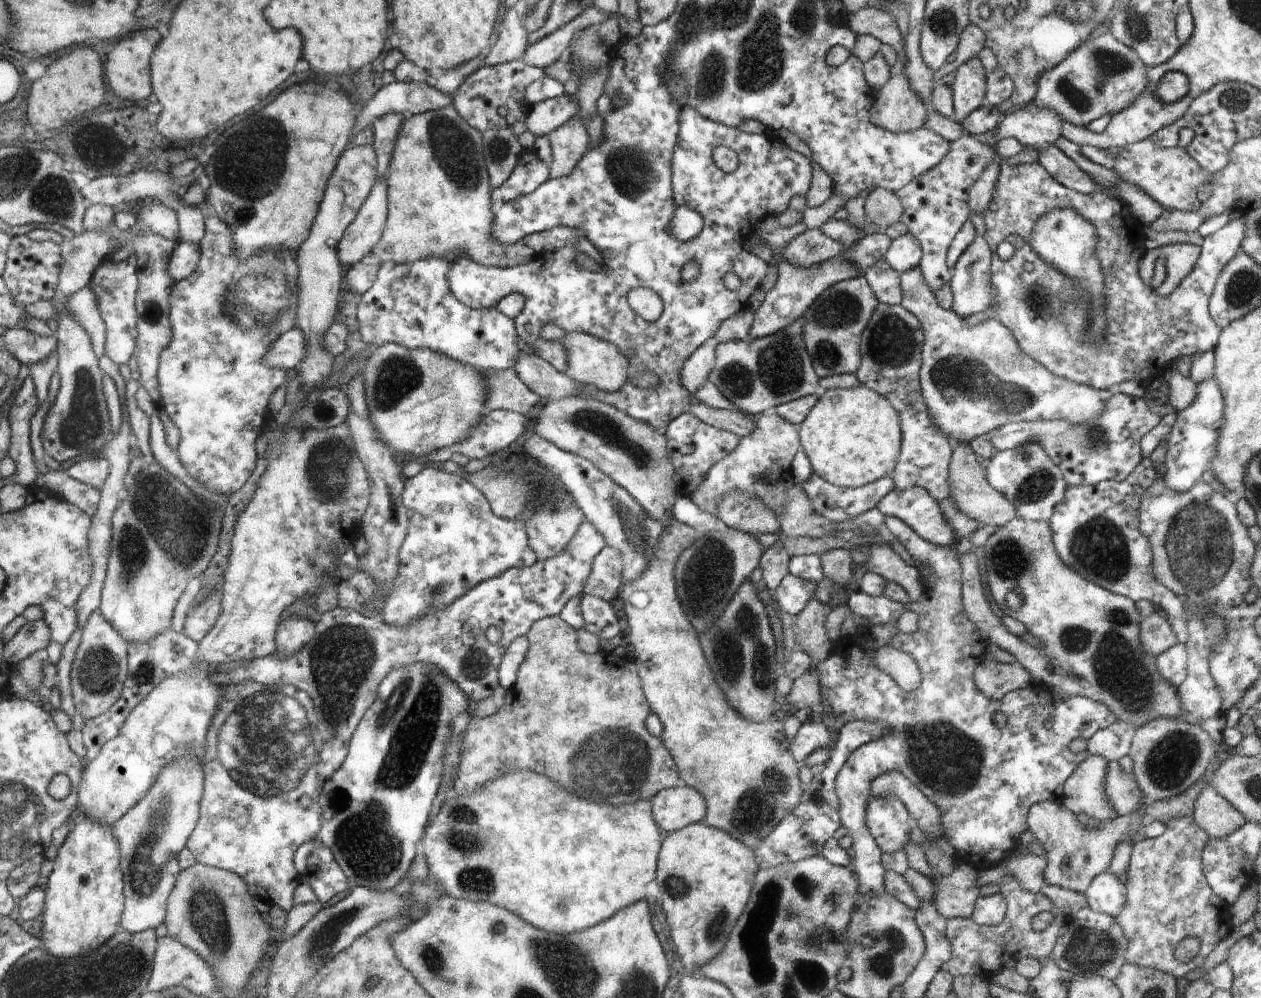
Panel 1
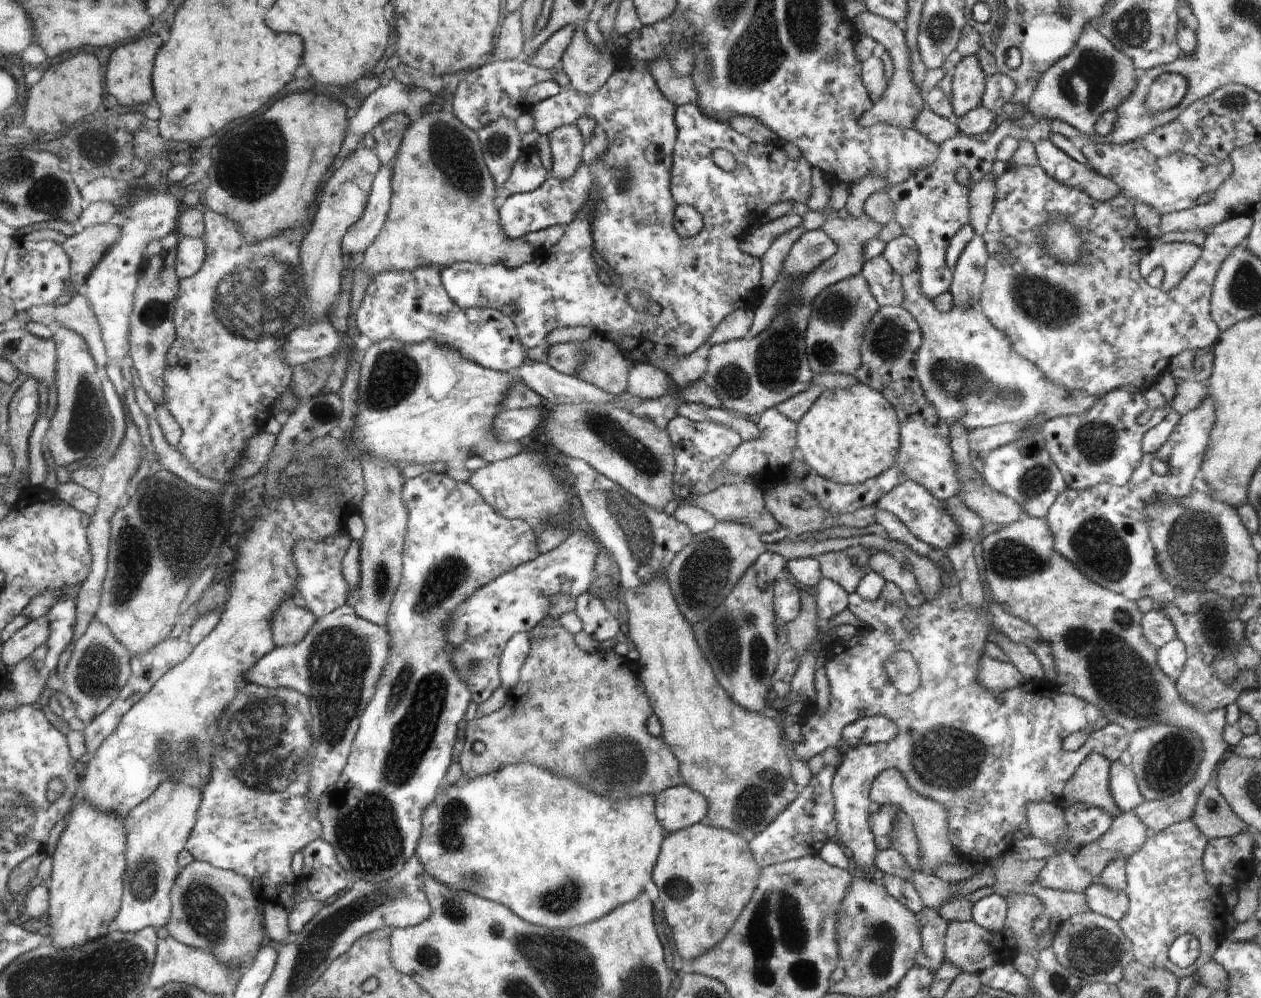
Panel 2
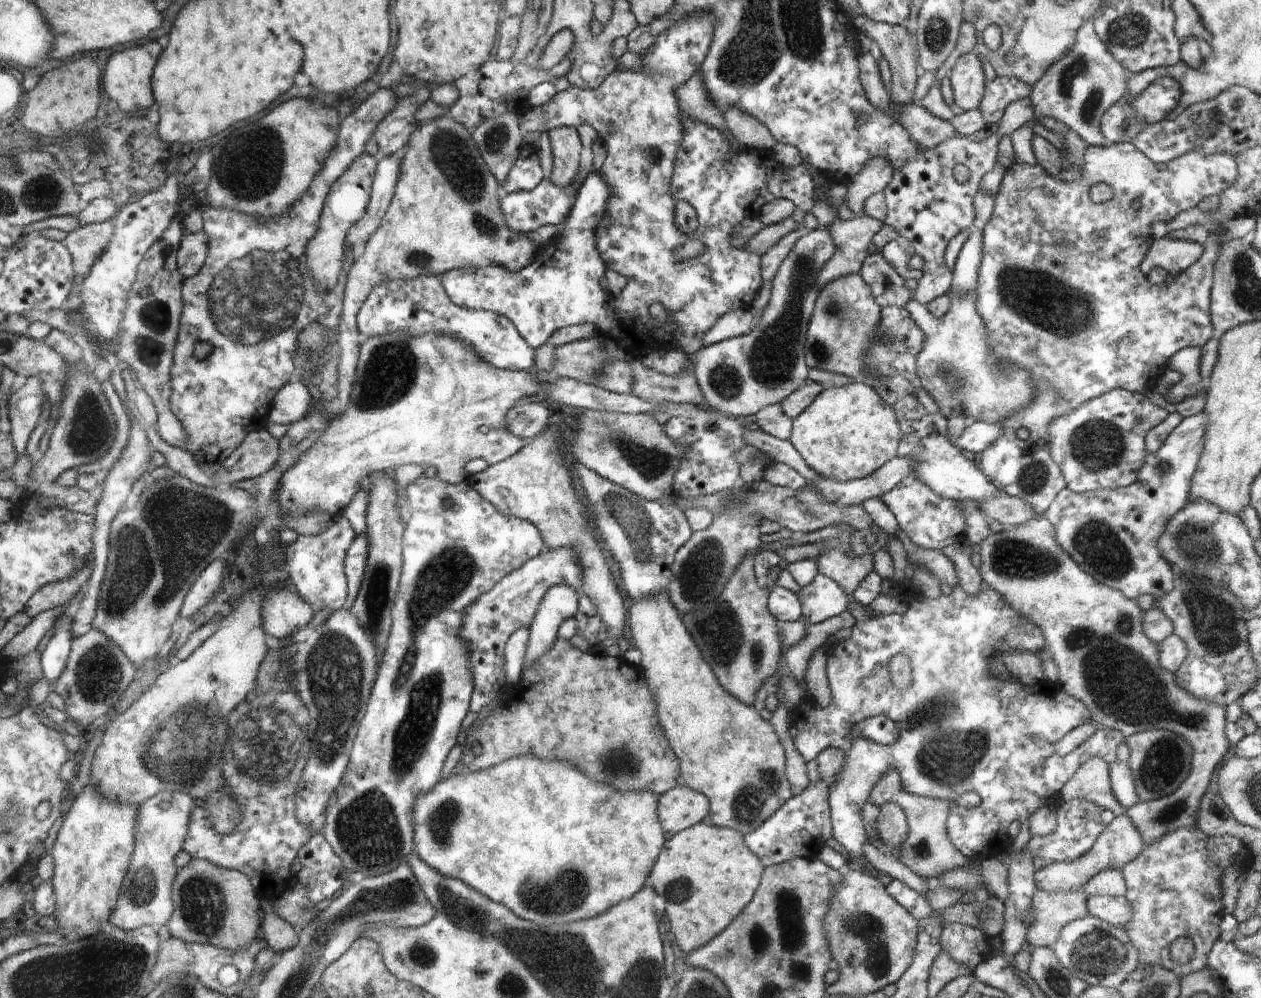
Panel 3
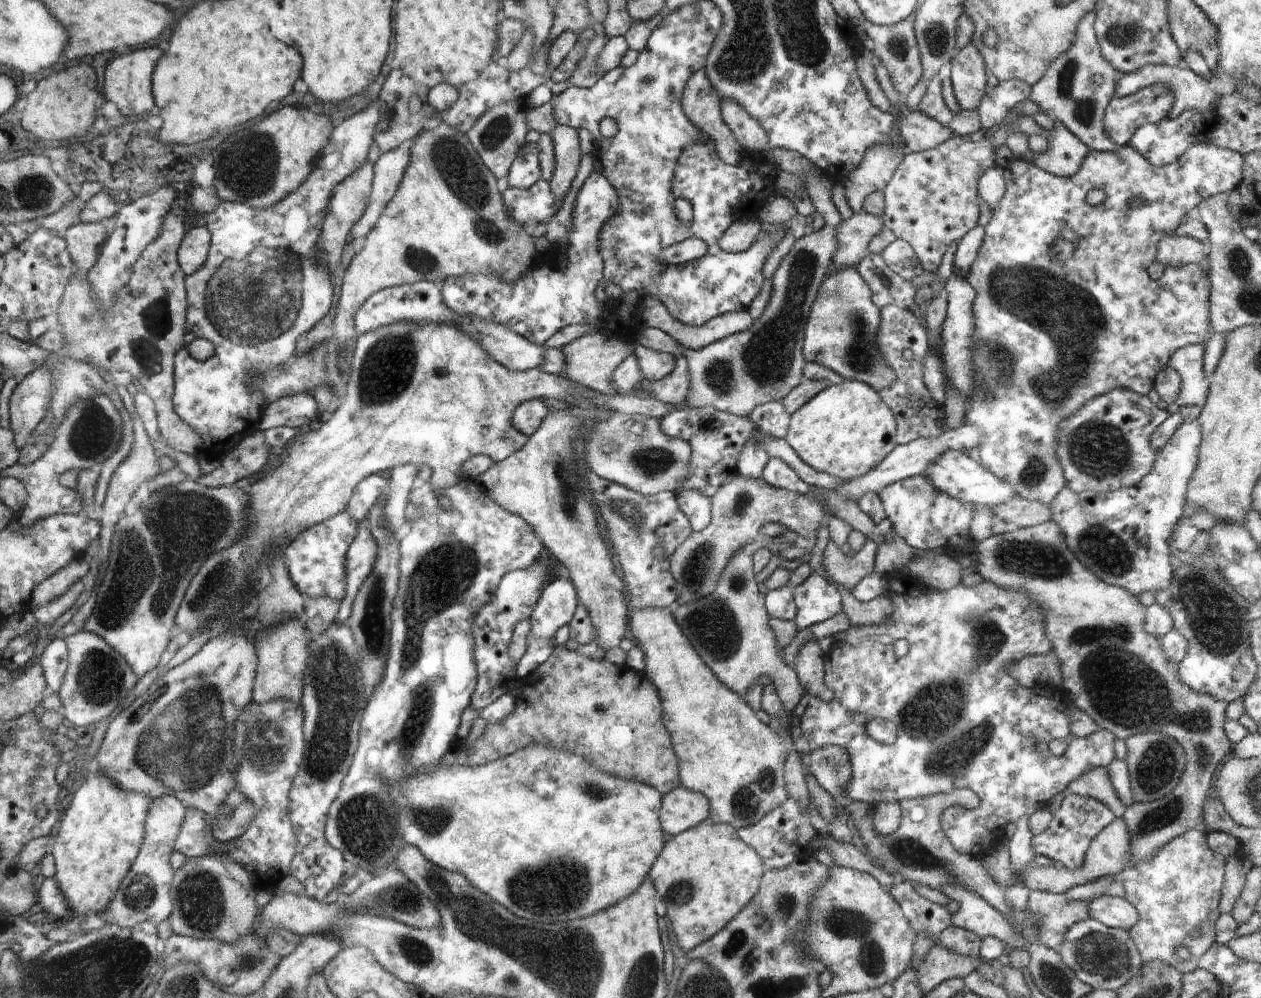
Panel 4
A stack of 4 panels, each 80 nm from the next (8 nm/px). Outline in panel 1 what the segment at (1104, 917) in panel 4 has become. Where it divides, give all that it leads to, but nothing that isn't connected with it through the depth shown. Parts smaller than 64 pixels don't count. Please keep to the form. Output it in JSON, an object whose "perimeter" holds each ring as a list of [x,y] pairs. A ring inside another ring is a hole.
{"perimeter":[[[1106,869],[1094,878],[1085,895],[1092,910],[1116,918],[1125,903],[1126,887],[1114,873]]]}

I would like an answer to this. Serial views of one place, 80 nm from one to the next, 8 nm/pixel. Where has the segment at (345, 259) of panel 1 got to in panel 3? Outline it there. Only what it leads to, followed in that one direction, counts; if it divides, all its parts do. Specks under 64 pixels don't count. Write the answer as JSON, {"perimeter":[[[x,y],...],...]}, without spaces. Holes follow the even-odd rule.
{"perimeter":[[[406,147],[400,149],[398,154],[379,159],[377,176],[374,179],[374,200],[370,200],[370,212],[366,212],[366,220],[360,219],[358,224],[354,224],[350,240],[346,240],[351,248],[354,244],[368,242],[373,232],[381,226],[381,220],[389,210],[389,204],[396,192],[397,180],[401,174],[401,156],[405,150]]]}

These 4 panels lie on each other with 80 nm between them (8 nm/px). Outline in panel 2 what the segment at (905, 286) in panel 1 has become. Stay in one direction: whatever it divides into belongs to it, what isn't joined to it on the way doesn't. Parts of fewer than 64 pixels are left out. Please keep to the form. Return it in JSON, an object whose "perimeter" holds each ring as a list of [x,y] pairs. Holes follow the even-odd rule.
{"perimeter":[[[990,174],[982,180],[974,183],[969,194],[969,224],[971,224],[974,236],[965,246],[954,266],[953,279],[949,288],[953,296],[953,307],[949,311],[939,311],[932,300],[921,290],[920,274],[911,272],[901,277],[904,291],[901,304],[917,320],[922,340],[918,349],[915,369],[920,381],[924,396],[930,404],[933,404],[938,418],[946,423],[949,428],[954,423],[960,423],[966,430],[974,430],[980,427],[993,427],[1004,423],[1030,423],[1037,417],[1047,421],[1059,416],[1081,415],[1086,412],[1100,397],[1086,391],[1069,391],[1062,384],[1054,382],[1047,377],[1035,364],[1027,358],[1020,356],[1012,347],[1009,338],[998,330],[988,317],[979,310],[979,298],[985,279],[985,264],[989,258],[986,244],[982,235],[996,200],[995,180]]]}

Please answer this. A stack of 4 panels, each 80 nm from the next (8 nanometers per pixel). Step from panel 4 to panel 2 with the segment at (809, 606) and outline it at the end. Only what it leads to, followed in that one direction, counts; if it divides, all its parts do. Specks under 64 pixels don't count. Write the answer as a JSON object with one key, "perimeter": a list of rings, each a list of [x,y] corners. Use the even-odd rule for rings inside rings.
{"perimeter":[[[904,481],[903,483],[898,483],[890,492],[887,492],[884,496],[880,497],[880,500],[875,506],[875,522],[882,524],[886,532],[889,534],[889,538],[894,541],[901,542],[904,545],[907,545],[908,548],[911,548],[919,556],[924,556],[924,558],[929,558],[932,562],[940,568],[943,573],[945,573],[944,580],[945,583],[943,587],[938,592],[938,598],[932,598],[932,600],[925,599],[921,605],[917,607],[911,607],[906,604],[905,607],[899,607],[898,605],[891,605],[890,602],[887,602],[885,599],[880,598],[879,591],[882,586],[882,580],[877,572],[871,571],[869,574],[864,575],[859,580],[859,585],[856,587],[854,592],[848,594],[842,586],[840,586],[836,581],[822,577],[820,582],[815,586],[818,590],[815,599],[818,605],[819,618],[821,620],[829,620],[833,616],[836,616],[844,608],[850,609],[850,612],[862,622],[862,626],[858,628],[856,634],[843,643],[844,652],[835,656],[831,660],[826,660],[823,664],[824,672],[826,678],[828,679],[830,685],[830,704],[828,710],[825,713],[820,713],[814,702],[806,702],[803,710],[800,713],[801,716],[801,727],[800,734],[801,740],[798,743],[793,744],[793,749],[795,750],[796,756],[802,760],[808,762],[812,757],[817,754],[821,754],[827,747],[839,747],[841,743],[841,732],[842,729],[851,722],[862,718],[863,716],[874,716],[882,715],[887,716],[888,719],[893,720],[894,724],[899,728],[899,731],[896,733],[896,736],[890,740],[889,743],[876,743],[876,744],[861,744],[852,748],[846,752],[837,768],[836,774],[833,778],[833,783],[831,786],[833,796],[835,798],[835,819],[837,822],[837,839],[840,841],[834,843],[834,841],[828,841],[823,847],[819,848],[818,855],[822,860],[825,860],[828,864],[831,864],[835,867],[840,867],[841,869],[853,869],[855,872],[858,872],[860,875],[868,874],[868,878],[872,879],[871,876],[876,872],[877,866],[875,865],[875,856],[877,850],[888,849],[891,846],[891,840],[893,839],[893,832],[895,831],[895,826],[897,825],[897,816],[898,810],[900,810],[896,805],[881,805],[874,806],[872,805],[871,799],[869,798],[869,790],[871,789],[871,784],[874,782],[874,779],[882,772],[884,769],[895,768],[902,773],[902,776],[906,779],[906,782],[922,796],[931,798],[941,804],[944,807],[944,810],[947,812],[947,827],[948,827],[948,838],[950,842],[958,850],[959,854],[966,856],[971,863],[974,862],[986,862],[990,863],[992,859],[1002,856],[1004,852],[1007,852],[1009,849],[1014,850],[1014,840],[1018,840],[1014,837],[1014,831],[1020,830],[1025,834],[1025,836],[1030,836],[1029,824],[1027,821],[1027,808],[1030,803],[1037,802],[1047,802],[1047,803],[1058,803],[1062,799],[1062,790],[1064,790],[1066,782],[1072,778],[1074,772],[1080,763],[1088,756],[1090,753],[1100,753],[1101,755],[1106,756],[1110,762],[1118,761],[1119,756],[1127,750],[1129,747],[1130,736],[1128,733],[1116,723],[1108,723],[1107,716],[1103,715],[1103,712],[1092,703],[1086,702],[1083,698],[1076,696],[1075,694],[1068,693],[1058,693],[1058,685],[1055,681],[1049,680],[1046,677],[1037,684],[1036,686],[1022,687],[1018,685],[1017,687],[1011,688],[1009,691],[1004,691],[998,697],[992,691],[988,691],[987,688],[979,682],[978,676],[978,667],[979,660],[984,655],[984,646],[987,641],[987,636],[990,631],[998,631],[1004,636],[1007,636],[1012,642],[1015,643],[1024,643],[1027,644],[1026,639],[1038,639],[1040,638],[1038,631],[1027,622],[1024,622],[1021,618],[1012,616],[1009,612],[1006,612],[1003,609],[1001,604],[994,602],[992,606],[986,606],[982,611],[978,611],[975,608],[972,608],[962,597],[961,592],[959,591],[959,580],[953,572],[948,574],[943,565],[946,565],[949,562],[949,558],[945,553],[945,549],[948,547],[958,544],[962,539],[961,530],[959,529],[958,523],[955,521],[955,518],[948,512],[946,508],[945,501],[939,501],[935,499],[934,496],[930,494],[923,486],[920,486],[918,483],[912,481]],[[904,619],[910,619],[911,626],[906,627],[903,624]],[[896,651],[908,651],[914,657],[916,664],[919,666],[919,673],[921,676],[920,686],[912,692],[912,694],[905,695],[901,692],[898,692],[898,689],[893,685],[893,682],[889,679],[886,669],[884,668],[884,660],[888,658],[892,653]],[[1086,731],[1090,733],[1087,736],[1087,741],[1077,750],[1077,751],[1067,751],[1062,747],[1062,740],[1066,738],[1069,734],[1074,734],[1074,732]],[[841,846],[848,846],[852,850],[852,860],[846,857],[846,854],[842,851]],[[994,893],[978,900],[971,910],[973,921],[989,931],[1000,931],[1009,916],[1007,899]]]}

